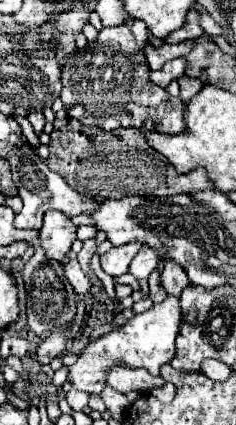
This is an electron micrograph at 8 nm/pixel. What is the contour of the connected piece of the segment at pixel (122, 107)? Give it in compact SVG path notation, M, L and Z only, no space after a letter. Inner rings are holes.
M129 26L103 28L85 48L77 48L61 70L61 100L71 118L103 130L137 128L143 134L185 132L183 102L149 80L149 64Z

